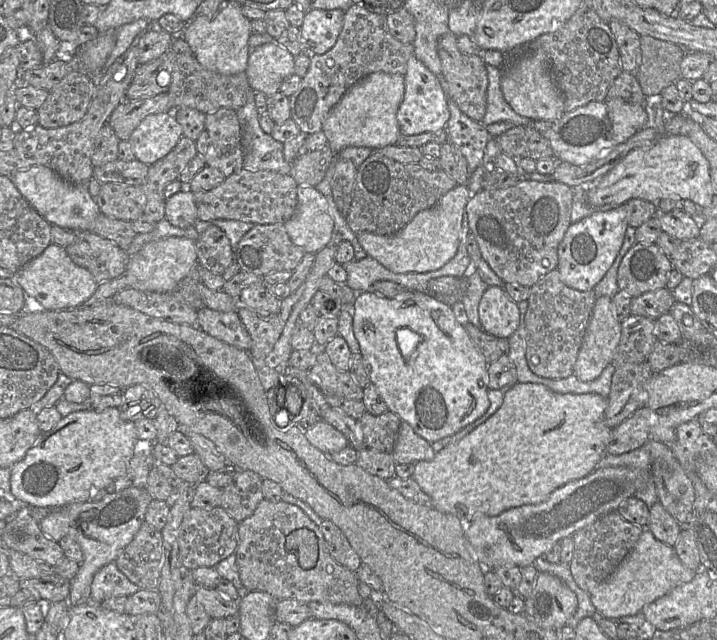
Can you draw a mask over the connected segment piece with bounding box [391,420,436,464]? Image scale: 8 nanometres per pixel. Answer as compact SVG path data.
M401 420L398 435L391 455L398 464L415 464L418 461L430 461L435 457L431 443L419 436L413 428Z

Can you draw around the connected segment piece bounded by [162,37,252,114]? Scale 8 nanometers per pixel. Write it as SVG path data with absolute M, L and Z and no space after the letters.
M178 37L165 54L162 70L168 70L172 76L168 93L172 97L174 110L189 107L210 114L220 108L239 110L246 103L252 91L246 71L223 75L206 69L197 61L183 37Z

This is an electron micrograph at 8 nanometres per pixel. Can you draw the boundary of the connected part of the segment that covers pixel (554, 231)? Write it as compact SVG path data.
M520 180L504 189L484 190L471 196L465 211L470 232L475 236L482 258L506 283L532 287L541 277L558 265L558 246L571 224L573 189L559 182Z

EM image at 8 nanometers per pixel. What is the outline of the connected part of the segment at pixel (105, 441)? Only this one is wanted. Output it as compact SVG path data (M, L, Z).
M119 407L103 411L82 410L62 417L51 430L42 433L26 455L10 468L11 494L21 503L38 507L63 508L88 501L100 489L126 473L138 440L136 421L124 421Z

